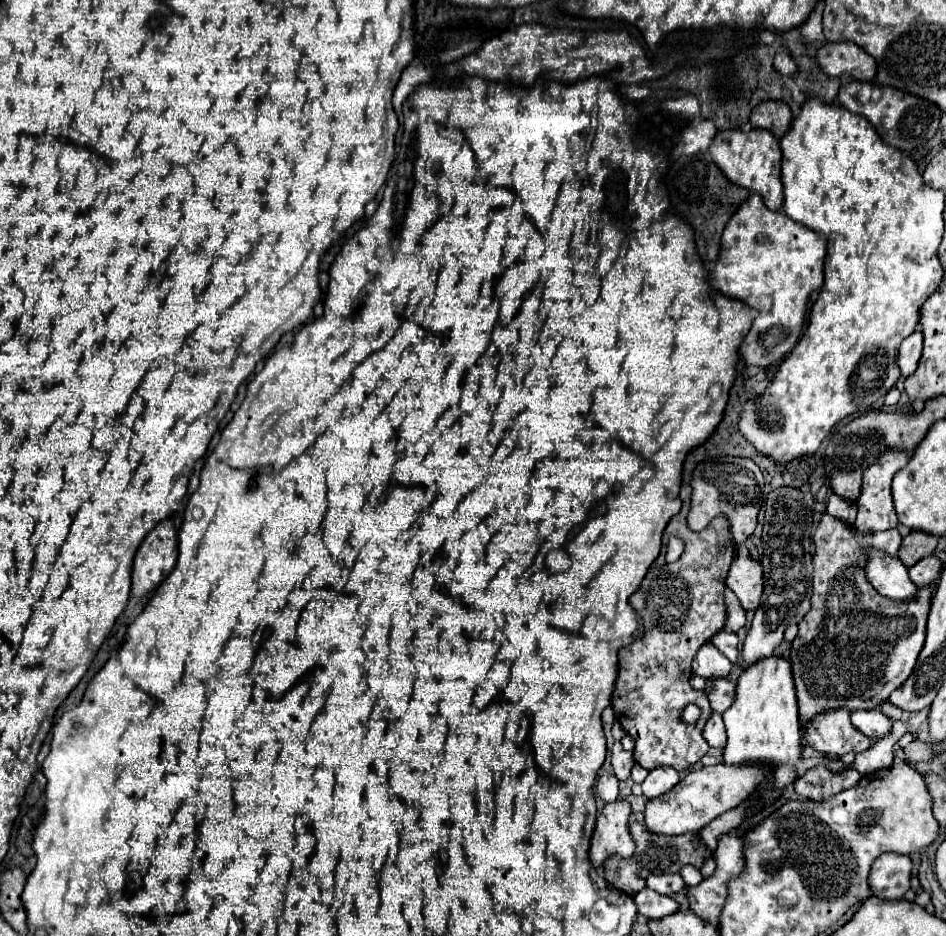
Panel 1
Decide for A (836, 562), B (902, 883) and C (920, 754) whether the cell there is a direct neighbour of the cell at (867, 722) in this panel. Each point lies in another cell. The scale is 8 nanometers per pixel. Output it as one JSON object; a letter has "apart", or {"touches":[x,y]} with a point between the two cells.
{"A":{"touches":[865,709]},"B":"apart","C":"apart"}

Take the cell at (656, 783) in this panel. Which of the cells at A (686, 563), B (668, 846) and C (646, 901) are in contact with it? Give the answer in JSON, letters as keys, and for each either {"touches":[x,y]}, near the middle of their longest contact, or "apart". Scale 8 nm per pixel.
{"A":{"touches":[665,765]},"B":"apart","C":"apart"}

